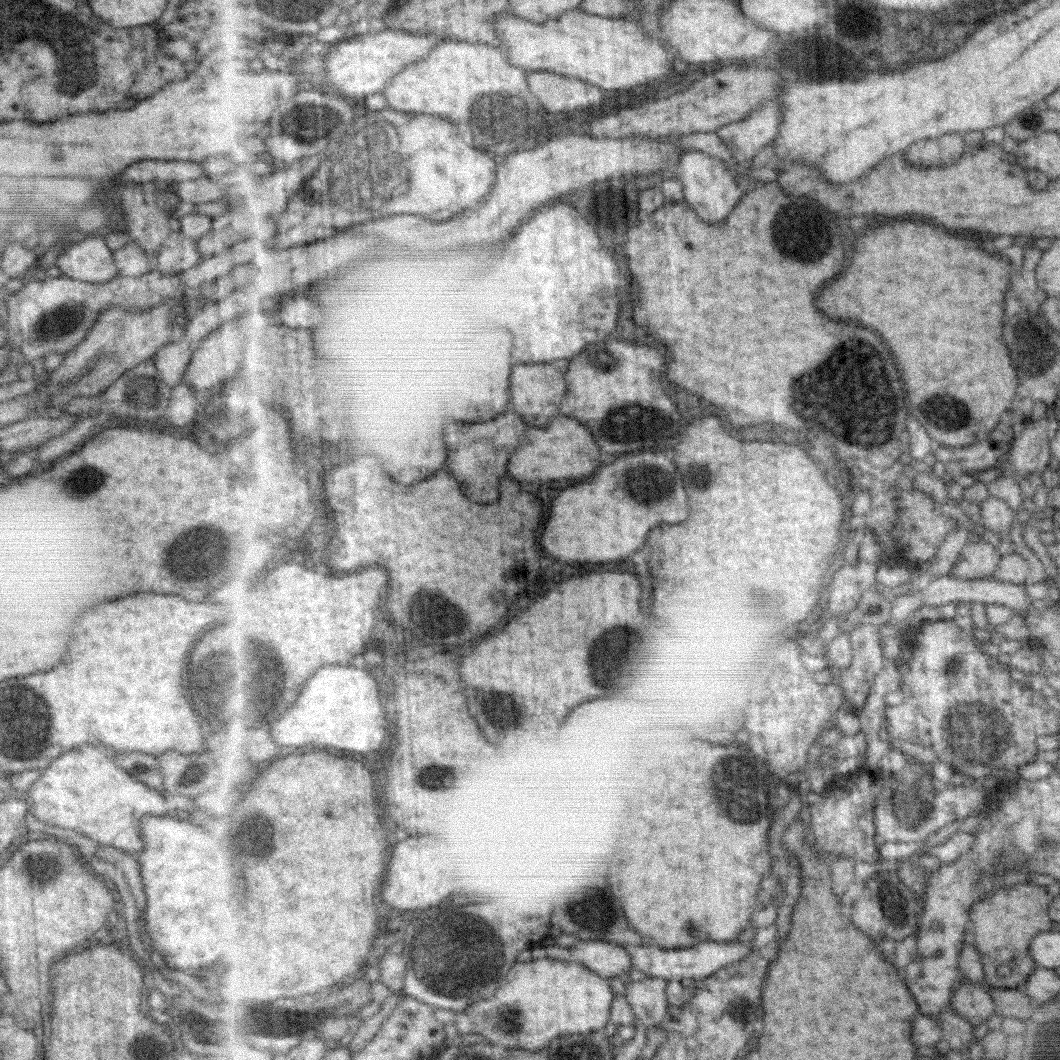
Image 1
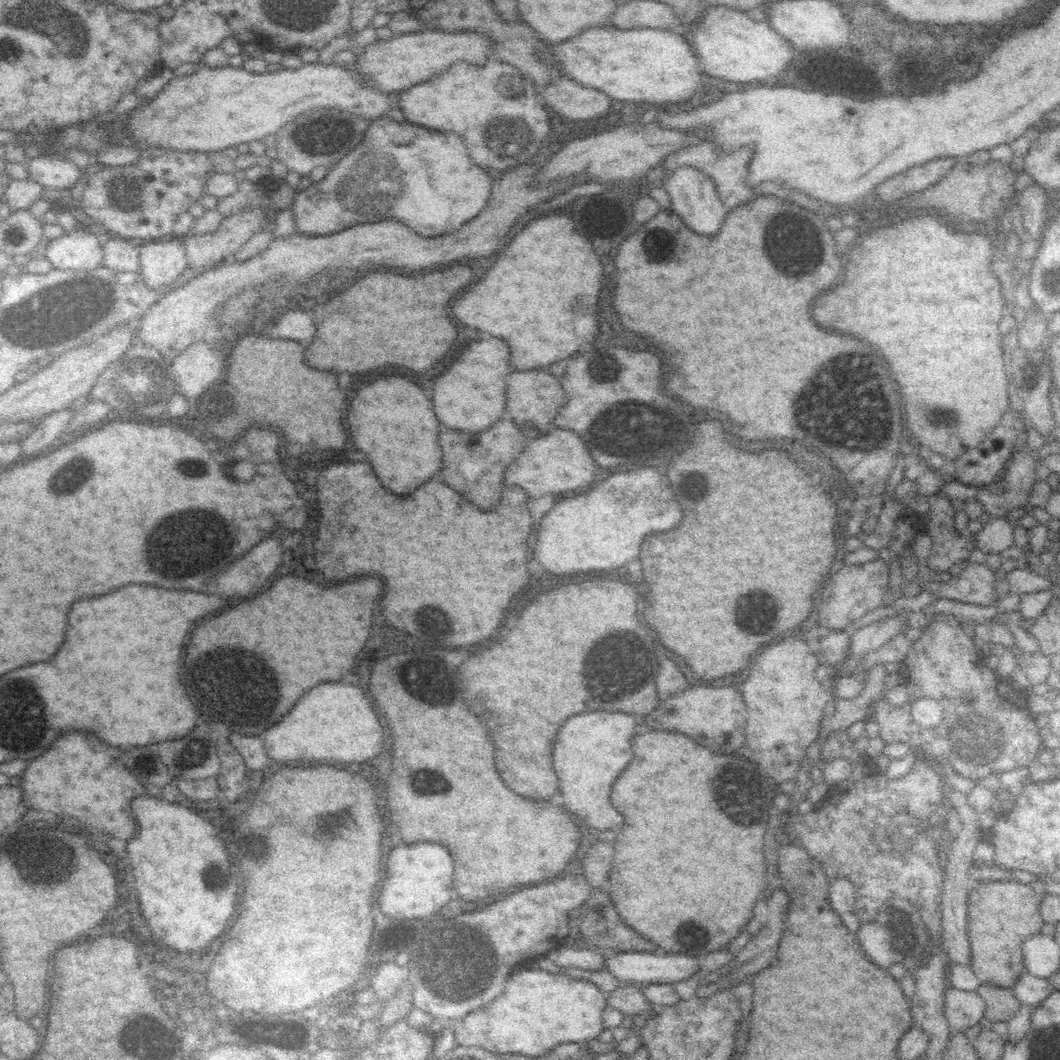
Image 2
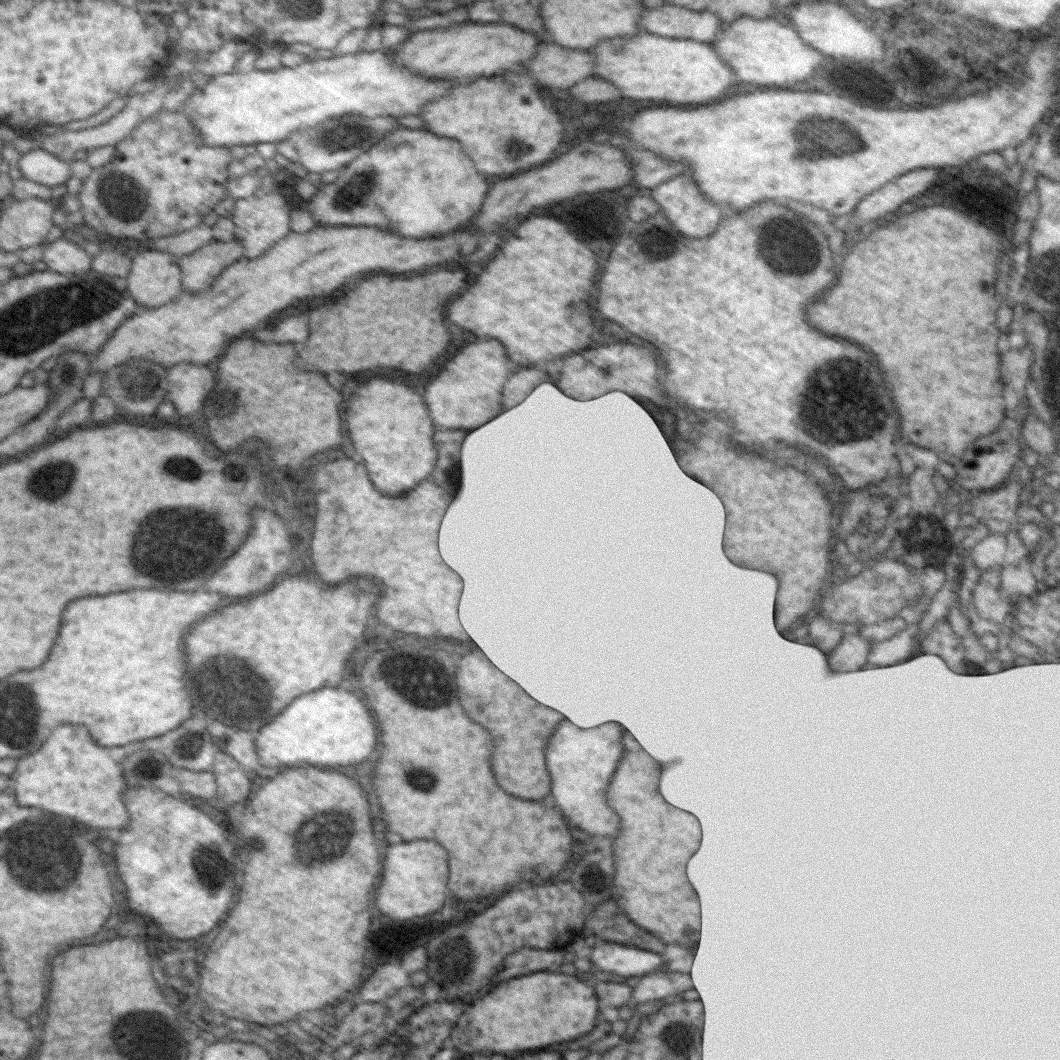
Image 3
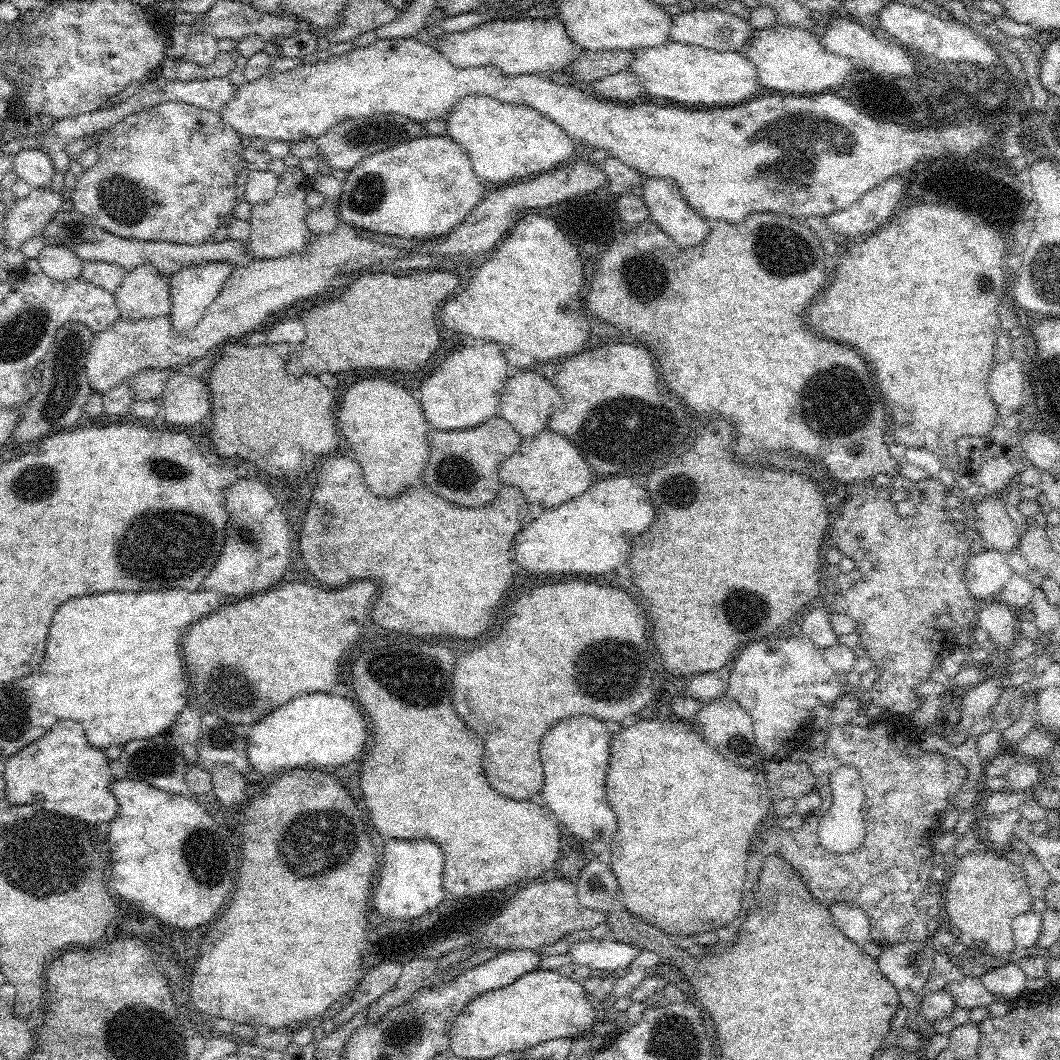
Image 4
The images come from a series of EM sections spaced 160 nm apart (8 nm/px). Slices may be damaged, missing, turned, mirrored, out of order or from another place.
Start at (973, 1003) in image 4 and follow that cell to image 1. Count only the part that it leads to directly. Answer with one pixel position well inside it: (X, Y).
(1015, 1002)

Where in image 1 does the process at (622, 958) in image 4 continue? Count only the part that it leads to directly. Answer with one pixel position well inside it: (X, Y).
(696, 963)

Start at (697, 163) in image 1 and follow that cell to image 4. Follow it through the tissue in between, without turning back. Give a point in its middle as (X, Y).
(666, 208)

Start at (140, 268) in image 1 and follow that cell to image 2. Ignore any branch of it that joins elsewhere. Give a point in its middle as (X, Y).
(122, 255)

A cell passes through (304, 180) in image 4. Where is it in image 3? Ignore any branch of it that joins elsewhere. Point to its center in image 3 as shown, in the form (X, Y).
(260, 222)

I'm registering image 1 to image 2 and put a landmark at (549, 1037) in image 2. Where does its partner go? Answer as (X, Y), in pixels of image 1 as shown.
(549, 1028)

